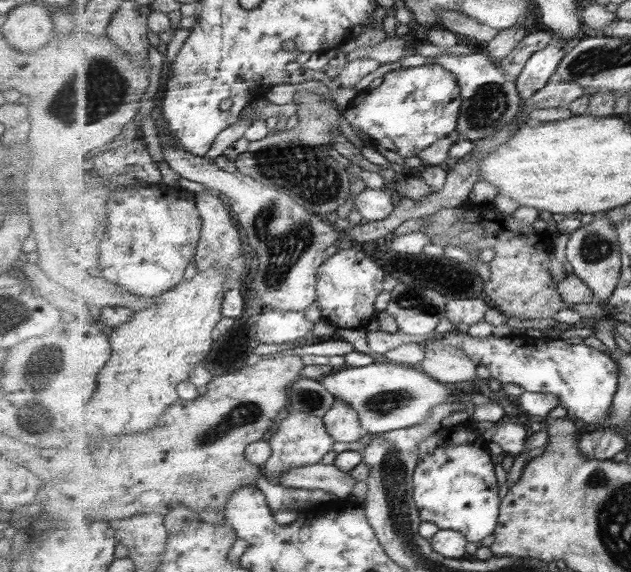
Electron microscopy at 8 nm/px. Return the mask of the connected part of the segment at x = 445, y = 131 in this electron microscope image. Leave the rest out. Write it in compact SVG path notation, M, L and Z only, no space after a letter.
M438 63L415 67L393 65L378 87L356 94L344 111L344 118L355 132L360 130L379 146L401 157L419 157L424 149L456 134L462 99L457 77Z

